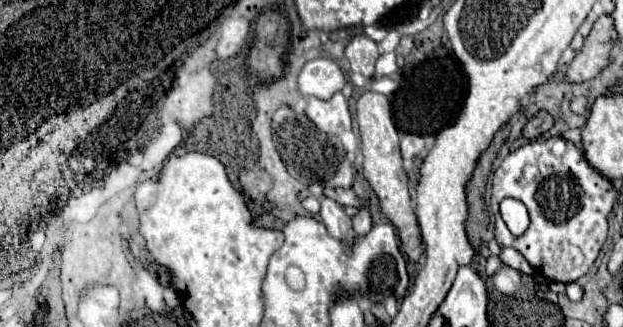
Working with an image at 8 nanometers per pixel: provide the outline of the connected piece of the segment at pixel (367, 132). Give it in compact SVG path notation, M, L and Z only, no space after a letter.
M372 90L364 92L356 102L356 120L358 120L358 128L360 128L360 138L362 138L364 178L376 192L382 214L398 228L398 236L400 236L404 254L416 262L424 250L424 244L422 244L420 226L418 226L418 220L416 220L416 214L414 214L412 202L410 202L408 176L402 168L400 142L398 142L398 132L396 132L396 126L392 120L392 110L390 110L388 98L384 94L378 94Z

